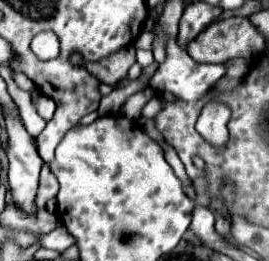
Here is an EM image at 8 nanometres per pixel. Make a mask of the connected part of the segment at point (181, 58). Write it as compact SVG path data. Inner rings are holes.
M164 37L166 61L158 65L150 87L156 91L170 91L184 101L196 101L204 95L220 77L226 75L224 65L202 65L188 57L178 45L176 37Z

